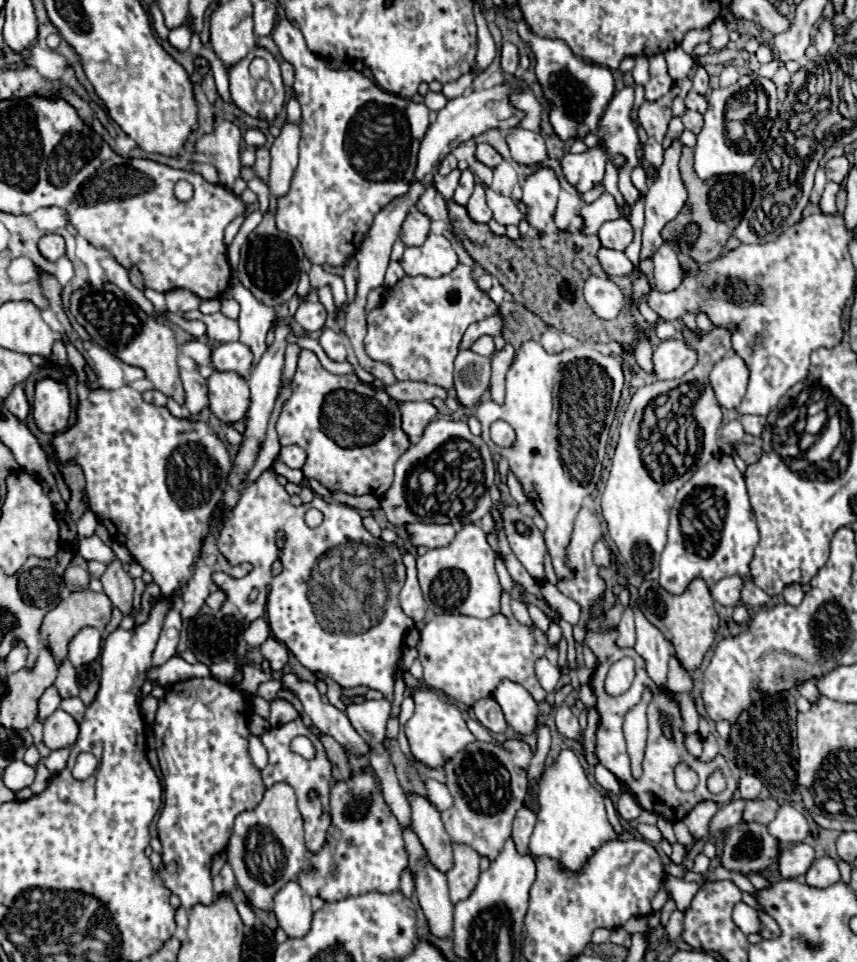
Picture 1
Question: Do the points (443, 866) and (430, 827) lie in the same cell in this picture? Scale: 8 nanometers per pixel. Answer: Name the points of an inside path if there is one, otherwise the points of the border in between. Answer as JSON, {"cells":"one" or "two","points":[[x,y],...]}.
{"cells":"one","points":[[433,847]]}

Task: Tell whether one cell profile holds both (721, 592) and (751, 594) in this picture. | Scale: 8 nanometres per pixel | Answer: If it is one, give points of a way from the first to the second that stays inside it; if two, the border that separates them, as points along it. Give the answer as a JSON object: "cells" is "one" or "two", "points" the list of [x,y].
{"cells":"two","points":[[742,604],[741,591],[744,587],[746,580]]}

